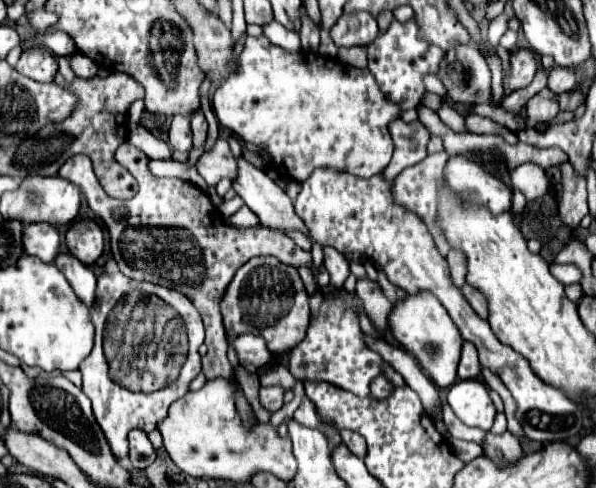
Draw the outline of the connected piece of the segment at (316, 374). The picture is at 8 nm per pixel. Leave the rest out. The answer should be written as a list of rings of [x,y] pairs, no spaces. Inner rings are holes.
[[[330,299],[330,301],[322,303],[318,317],[308,327],[306,339],[290,351],[290,373],[296,379],[332,383],[340,389],[356,393],[358,397],[368,397],[368,393],[370,393],[368,385],[380,373],[386,373],[386,377],[394,385],[406,385],[406,381],[402,379],[400,373],[396,373],[391,365],[382,361],[382,357],[378,353],[370,351],[364,345],[360,333],[362,331],[358,325],[358,315],[348,303],[344,303],[340,299]]]

